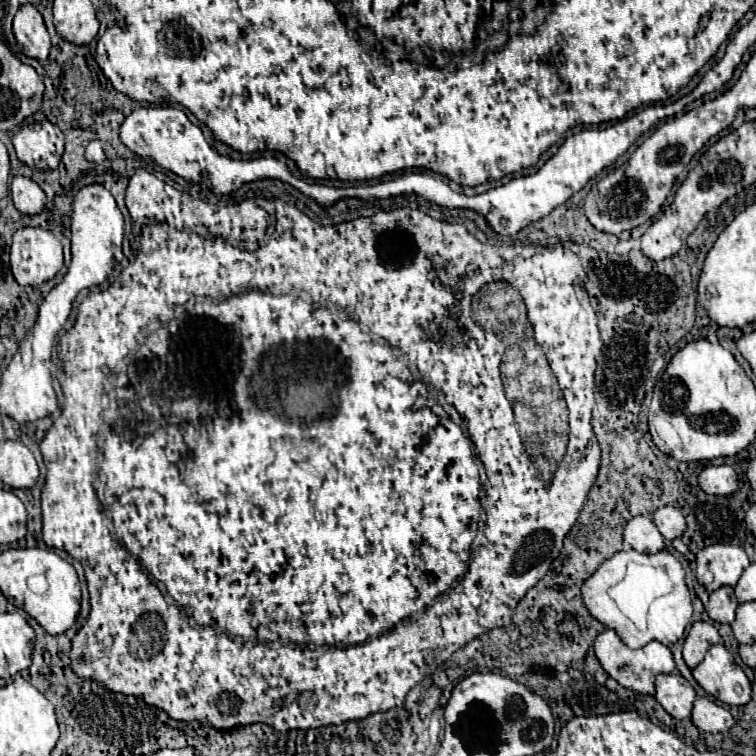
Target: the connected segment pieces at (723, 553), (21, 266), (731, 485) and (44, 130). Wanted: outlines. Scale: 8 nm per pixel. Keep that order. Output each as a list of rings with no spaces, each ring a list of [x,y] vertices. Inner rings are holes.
[[[713,544],[695,554],[697,580],[713,592],[721,586],[735,586],[743,570],[749,566],[749,558],[741,546]]]
[[[19,228],[11,244],[11,272],[21,286],[39,286],[63,266],[61,242],[43,228]]]
[[[709,466],[699,474],[699,486],[713,496],[729,496],[737,490],[737,472],[731,466]]]
[[[37,122],[23,126],[13,136],[17,158],[29,168],[55,170],[63,156],[63,132],[51,122]]]

